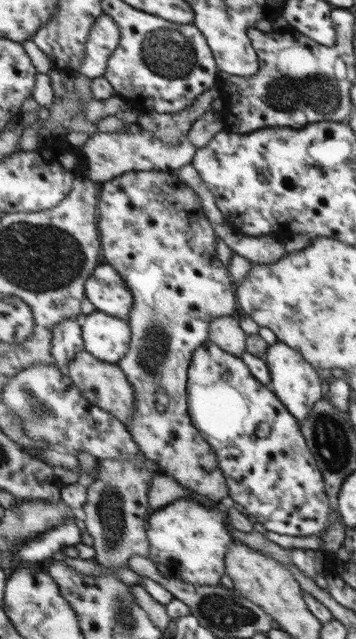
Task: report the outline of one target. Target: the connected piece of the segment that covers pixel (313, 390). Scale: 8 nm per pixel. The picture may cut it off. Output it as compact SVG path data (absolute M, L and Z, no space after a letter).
M276 341L274 345L267 347L264 361L270 375L270 384L268 388L276 395L279 403L284 408L295 415L299 425L307 420L314 406L323 398L325 393L325 383L322 381L321 373L318 369L304 359L299 350L292 349L291 346Z

